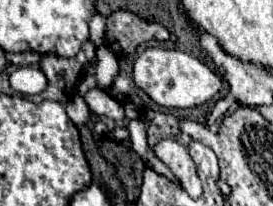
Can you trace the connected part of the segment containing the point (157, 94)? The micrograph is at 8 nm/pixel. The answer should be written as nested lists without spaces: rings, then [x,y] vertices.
[[[143,51],[135,61],[133,79],[155,103],[167,109],[201,105],[221,89],[221,79],[199,59],[183,51]]]

